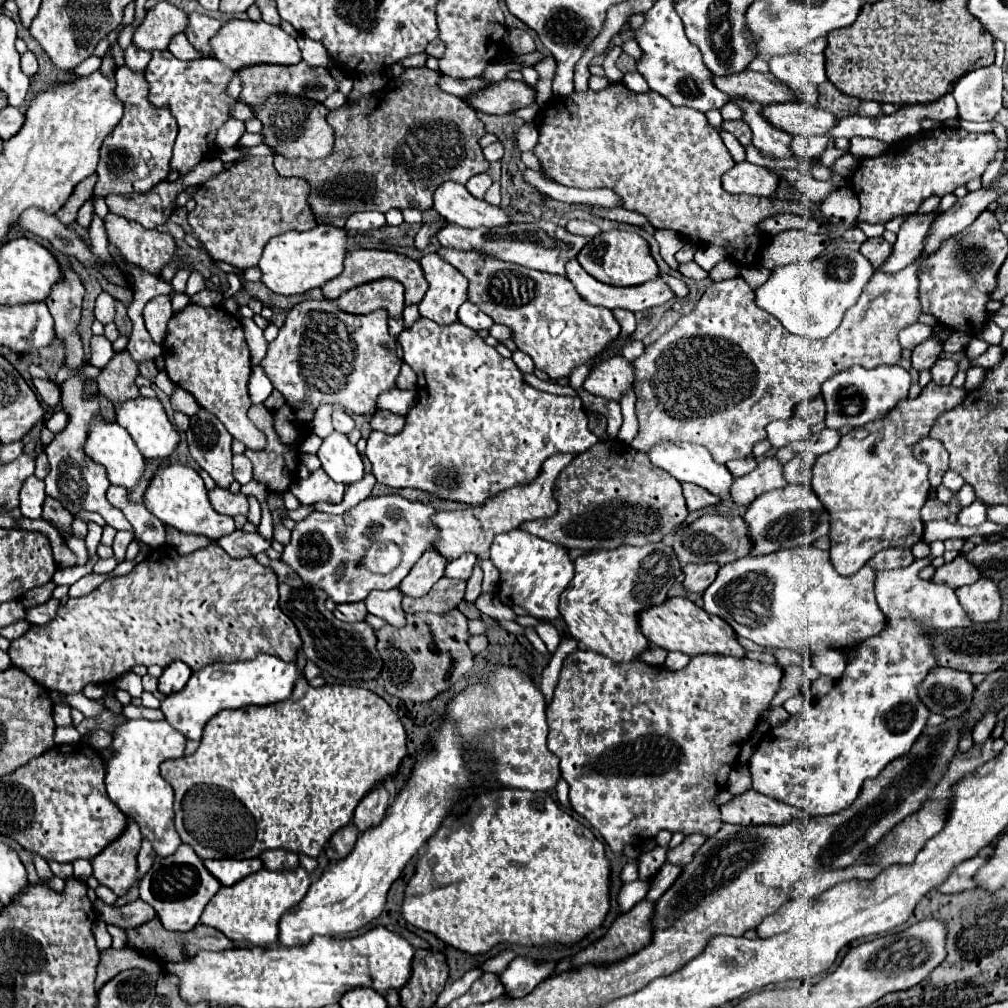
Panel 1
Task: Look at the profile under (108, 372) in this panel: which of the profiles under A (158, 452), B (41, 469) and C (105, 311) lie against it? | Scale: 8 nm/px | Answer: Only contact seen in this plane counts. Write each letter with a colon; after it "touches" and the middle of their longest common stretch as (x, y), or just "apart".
A: touches (127, 400)
B: apart
C: apart

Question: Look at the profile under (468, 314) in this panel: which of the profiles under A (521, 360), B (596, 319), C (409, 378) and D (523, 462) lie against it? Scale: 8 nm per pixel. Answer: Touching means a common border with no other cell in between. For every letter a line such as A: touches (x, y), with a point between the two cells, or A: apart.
A: apart
B: touches (481, 310)
C: apart
D: touches (466, 325)

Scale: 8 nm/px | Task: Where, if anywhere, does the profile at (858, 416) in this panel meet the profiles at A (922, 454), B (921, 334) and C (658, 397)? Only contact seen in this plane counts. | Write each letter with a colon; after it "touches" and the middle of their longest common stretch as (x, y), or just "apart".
A: apart
B: apart
C: touches (851, 366)

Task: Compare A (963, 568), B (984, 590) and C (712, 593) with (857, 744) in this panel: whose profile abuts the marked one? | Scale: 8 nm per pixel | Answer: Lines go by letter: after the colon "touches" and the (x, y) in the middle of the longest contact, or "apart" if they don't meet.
A: touches (941, 584)
B: touches (962, 606)
C: touches (878, 603)

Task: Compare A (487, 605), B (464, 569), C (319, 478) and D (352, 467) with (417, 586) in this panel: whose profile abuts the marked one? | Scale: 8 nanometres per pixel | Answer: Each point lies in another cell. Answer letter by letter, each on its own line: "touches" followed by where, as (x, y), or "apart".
A: apart
B: touches (445, 567)
C: apart
D: apart

